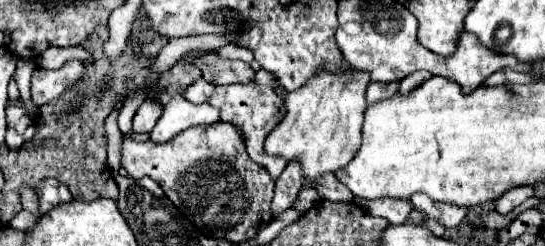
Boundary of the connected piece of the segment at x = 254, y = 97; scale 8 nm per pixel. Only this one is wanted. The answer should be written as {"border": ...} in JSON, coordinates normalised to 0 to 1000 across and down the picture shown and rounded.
{"border":[[[420,341],[420,350],[394,350],[394,374],[380,407],[387,431],[406,447],[406,488],[431,504],[435,520],[446,528],[450,585],[453,585],[453,626],[464,659],[479,667],[490,683],[490,699],[501,715],[501,732],[523,691],[523,650],[501,650],[490,642],[483,618],[483,577],[490,545],[519,488],[523,472],[523,423],[519,398],[501,374],[494,350],[472,350],[472,341]]]}

